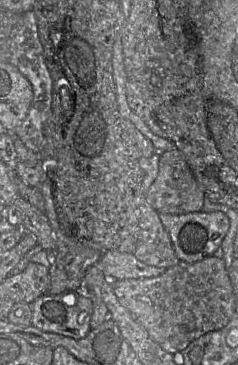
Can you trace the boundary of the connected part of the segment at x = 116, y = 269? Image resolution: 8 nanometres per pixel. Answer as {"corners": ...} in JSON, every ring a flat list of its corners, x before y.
{"corners":[[107,251,93,266,98,267,112,281,160,276,166,269,149,266,139,261,134,254]]}

